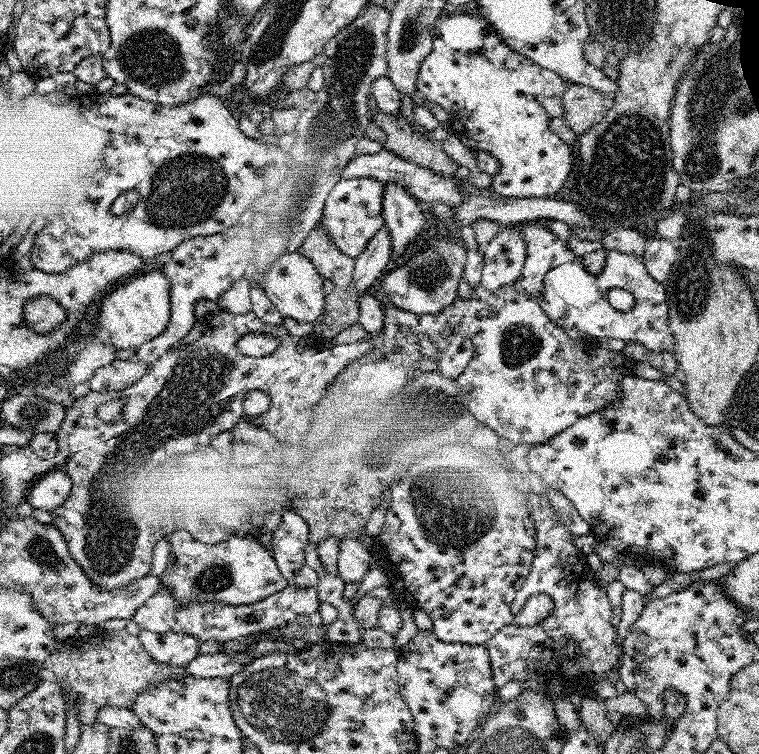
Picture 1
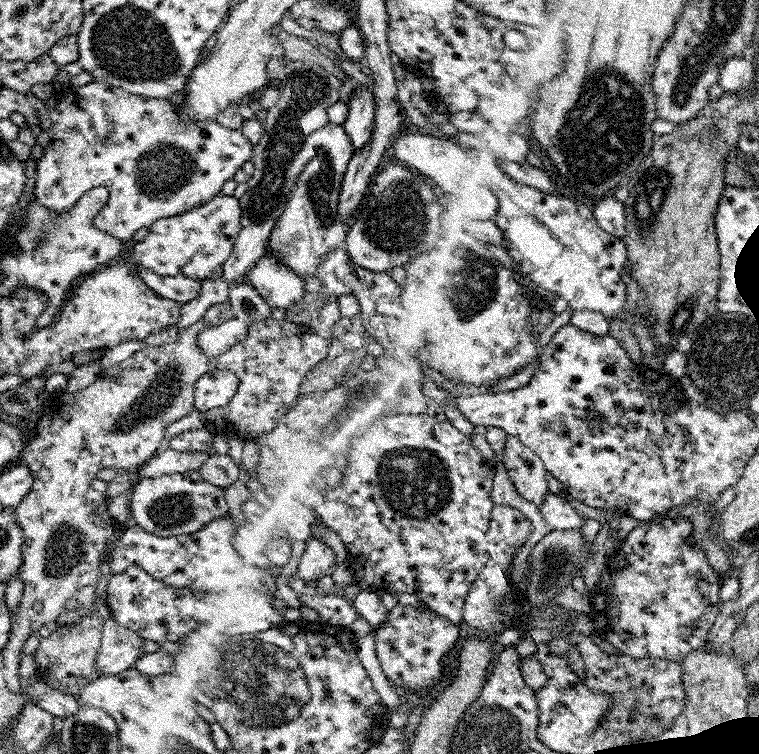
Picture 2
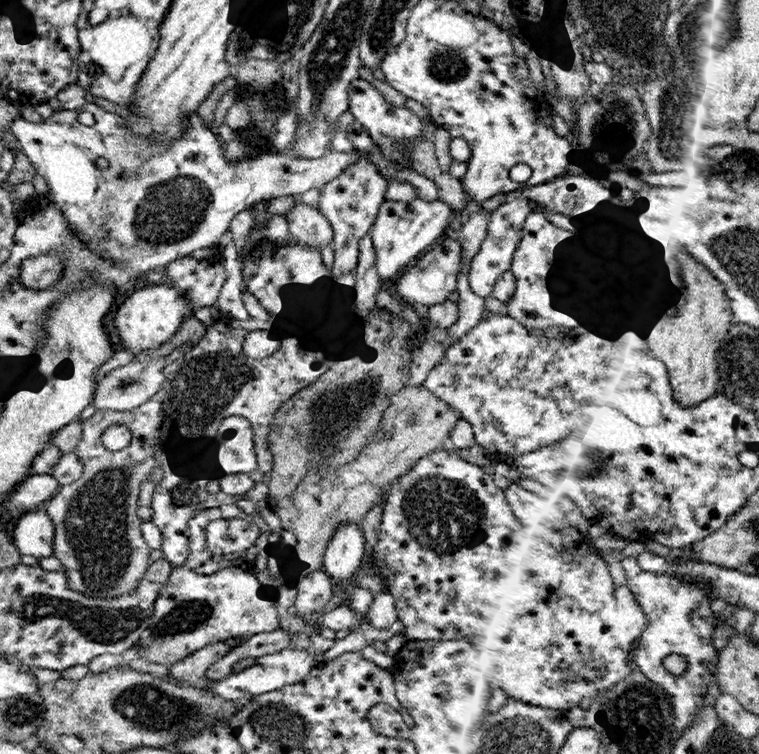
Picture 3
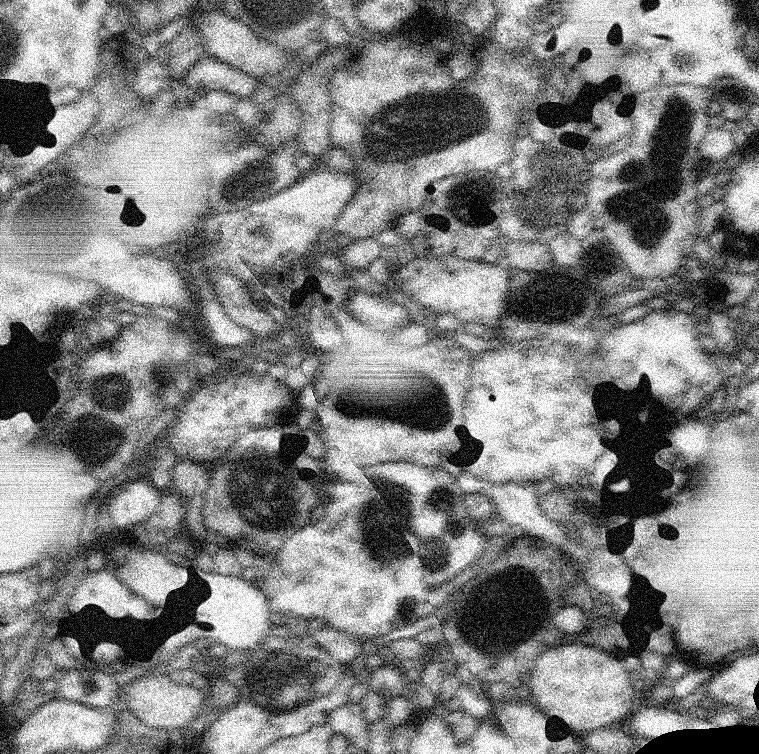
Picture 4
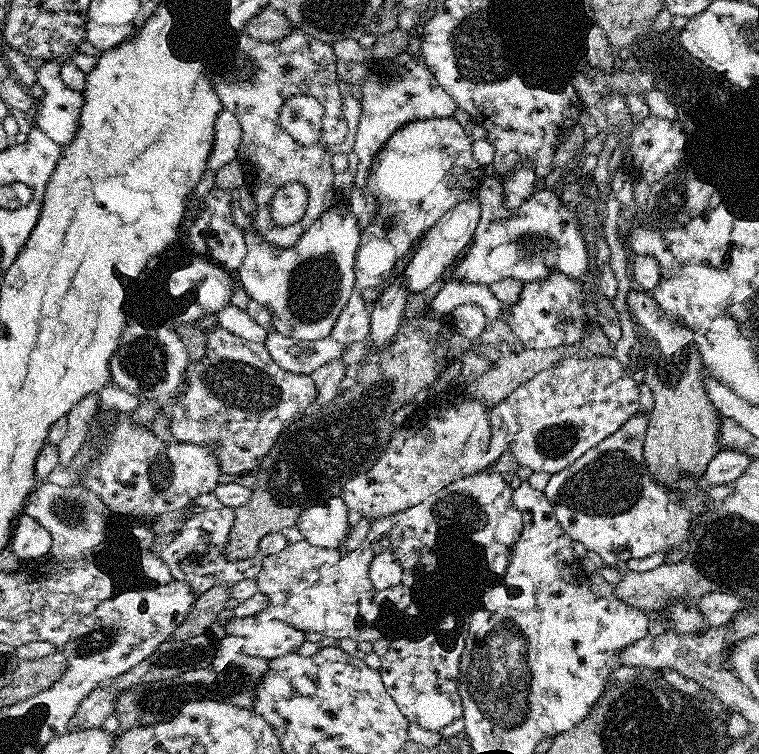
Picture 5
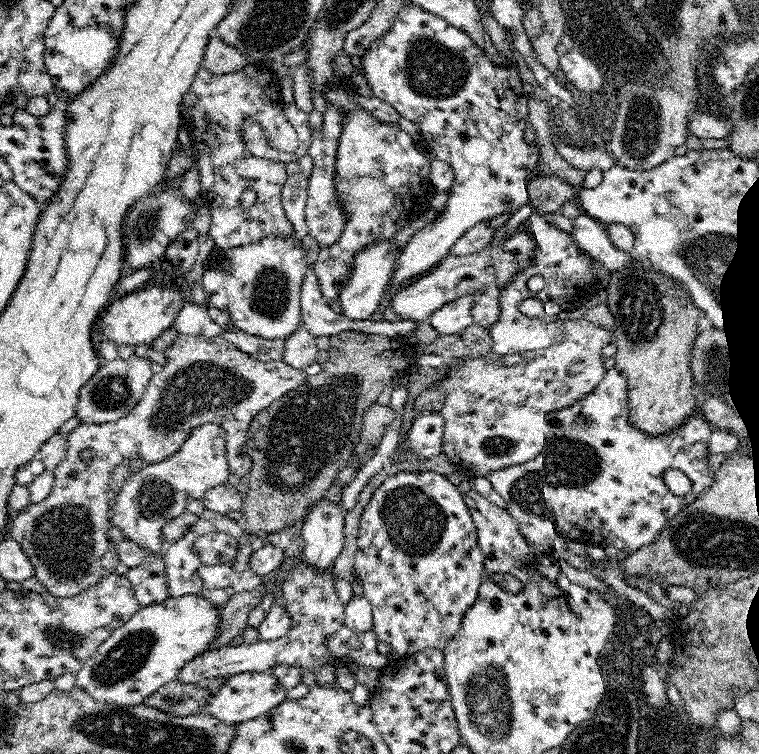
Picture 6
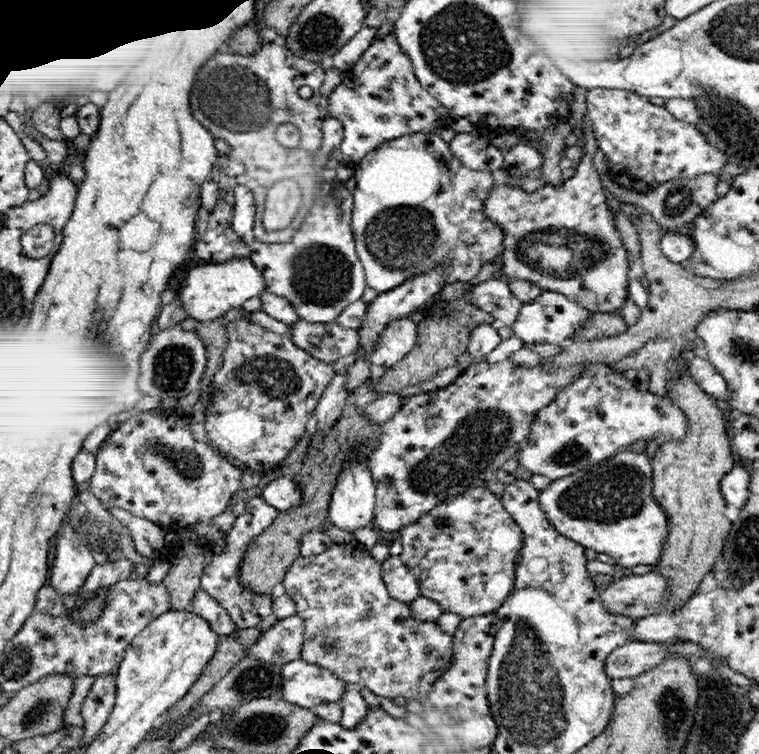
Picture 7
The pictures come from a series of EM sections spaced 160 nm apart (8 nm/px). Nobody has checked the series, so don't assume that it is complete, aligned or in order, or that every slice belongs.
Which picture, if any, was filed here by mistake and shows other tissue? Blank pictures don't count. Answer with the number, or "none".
4

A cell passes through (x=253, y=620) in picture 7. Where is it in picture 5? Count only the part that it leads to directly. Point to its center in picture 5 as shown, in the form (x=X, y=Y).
(x=196, y=556)

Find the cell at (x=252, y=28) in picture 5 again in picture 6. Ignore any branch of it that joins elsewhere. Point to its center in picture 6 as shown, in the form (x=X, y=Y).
(x=221, y=59)

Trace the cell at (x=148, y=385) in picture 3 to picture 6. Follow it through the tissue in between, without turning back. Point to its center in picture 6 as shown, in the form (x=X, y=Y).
(x=118, y=387)

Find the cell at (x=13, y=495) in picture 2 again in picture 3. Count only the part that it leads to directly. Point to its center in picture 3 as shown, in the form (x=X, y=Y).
(x=34, y=535)

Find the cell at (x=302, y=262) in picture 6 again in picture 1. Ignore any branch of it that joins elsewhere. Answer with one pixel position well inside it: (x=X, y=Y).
(x=296, y=285)

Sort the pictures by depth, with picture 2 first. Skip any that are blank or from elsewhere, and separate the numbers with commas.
2, 1, 3, 6, 5, 7

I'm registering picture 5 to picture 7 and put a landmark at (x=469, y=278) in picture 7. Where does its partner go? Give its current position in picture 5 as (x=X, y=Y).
(x=457, y=267)

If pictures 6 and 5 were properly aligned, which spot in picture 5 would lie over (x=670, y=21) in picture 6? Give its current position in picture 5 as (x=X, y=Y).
(x=740, y=52)

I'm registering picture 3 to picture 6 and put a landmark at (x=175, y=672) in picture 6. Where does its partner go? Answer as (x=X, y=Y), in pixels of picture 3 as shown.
(x=204, y=651)

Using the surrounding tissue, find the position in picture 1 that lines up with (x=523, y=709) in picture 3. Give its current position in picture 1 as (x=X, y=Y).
(x=514, y=723)

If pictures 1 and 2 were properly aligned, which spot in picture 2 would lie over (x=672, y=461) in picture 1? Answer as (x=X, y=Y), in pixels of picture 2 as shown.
(x=628, y=411)

